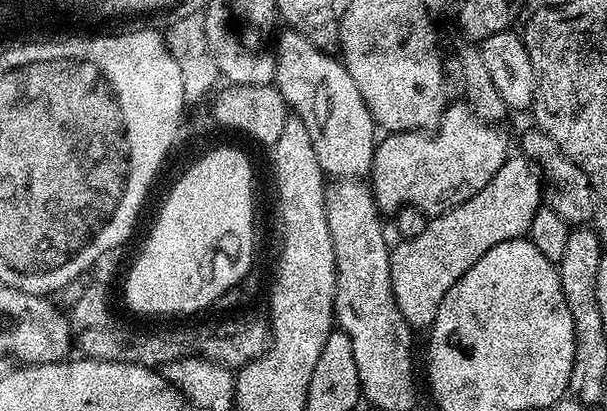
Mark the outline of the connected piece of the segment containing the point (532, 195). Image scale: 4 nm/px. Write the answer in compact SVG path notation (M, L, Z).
M508 155L501 170L497 170L473 198L440 216L430 217L425 231L417 234L417 238L399 240L397 246L391 248L389 274L393 298L397 298L397 306L412 330L430 329L445 294L449 294L457 278L461 278L485 250L527 236L533 214L541 207L541 188L539 192L539 176L535 171L536 165L526 156Z

